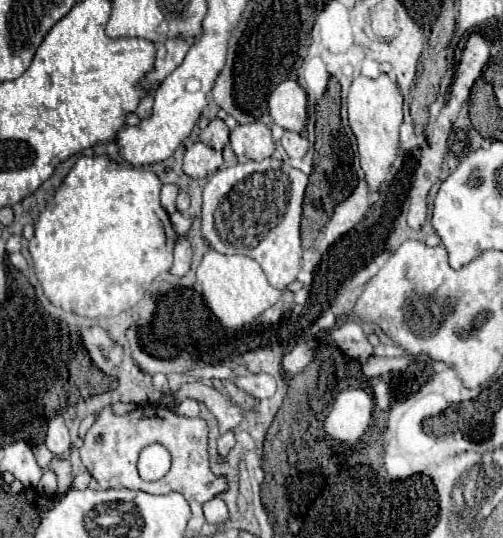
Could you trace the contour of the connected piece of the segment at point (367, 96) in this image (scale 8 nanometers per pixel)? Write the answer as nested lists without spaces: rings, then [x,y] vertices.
[[[380,74],[376,80],[358,76],[348,94],[348,120],[358,140],[360,166],[366,172],[370,192],[376,192],[390,175],[390,168],[398,154],[398,130],[402,124],[402,94],[396,82],[388,74]]]

